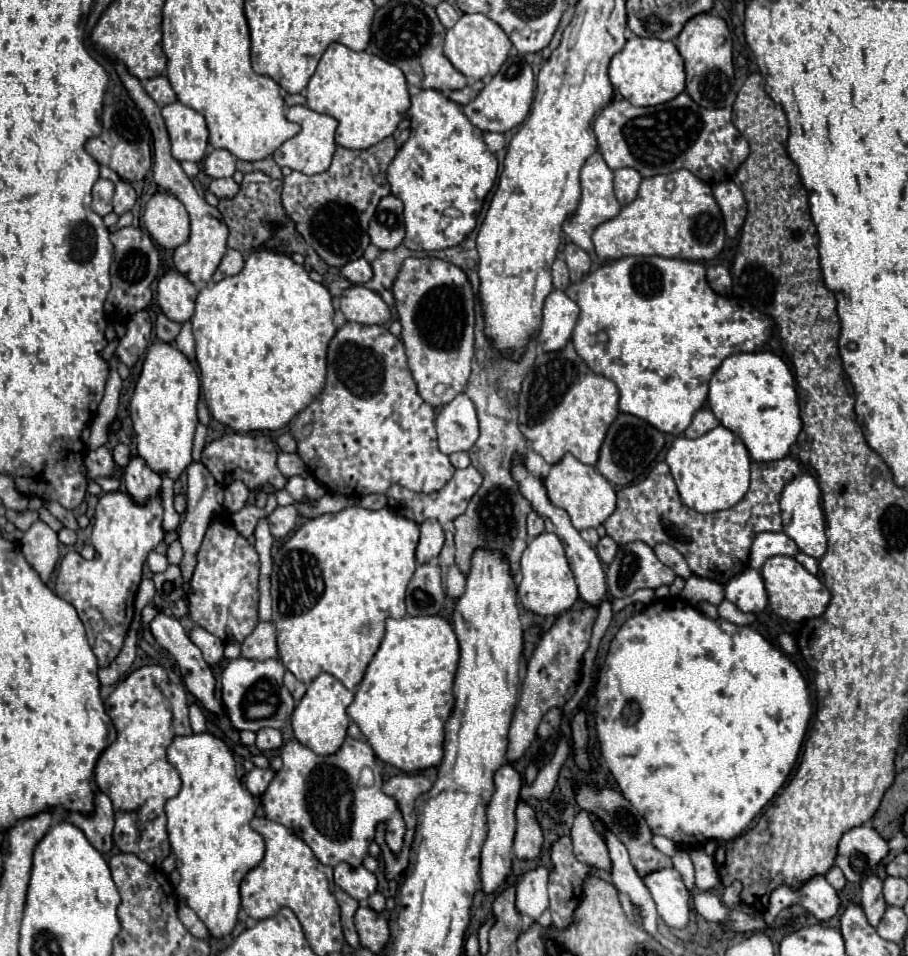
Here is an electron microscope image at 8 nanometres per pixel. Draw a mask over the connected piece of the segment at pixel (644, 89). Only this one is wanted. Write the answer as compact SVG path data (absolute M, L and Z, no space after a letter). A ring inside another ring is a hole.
M630 38L610 62L610 82L634 106L664 104L686 88L684 60L672 42L662 42L658 38Z

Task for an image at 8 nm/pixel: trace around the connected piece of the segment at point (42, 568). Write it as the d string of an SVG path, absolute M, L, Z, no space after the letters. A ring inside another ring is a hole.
M34 522L28 532L24 532L20 540L22 554L26 562L38 572L42 582L48 582L58 558L58 536L52 528L48 528L44 522Z

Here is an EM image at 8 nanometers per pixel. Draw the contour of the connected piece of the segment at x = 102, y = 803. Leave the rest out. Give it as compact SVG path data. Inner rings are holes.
M96 792L94 812L92 814L78 814L70 812L68 820L84 832L88 842L102 854L112 850L112 830L114 830L114 808L110 798L104 792Z

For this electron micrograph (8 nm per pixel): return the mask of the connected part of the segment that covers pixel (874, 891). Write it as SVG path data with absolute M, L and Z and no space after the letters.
M868 876L860 890L860 906L868 918L870 926L878 926L886 912L886 902L882 896L882 880L878 876Z

